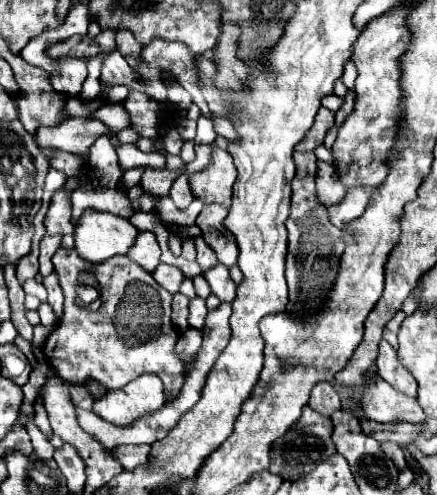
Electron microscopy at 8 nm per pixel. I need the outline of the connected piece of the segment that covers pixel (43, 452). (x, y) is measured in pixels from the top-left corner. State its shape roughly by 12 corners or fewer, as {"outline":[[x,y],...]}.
{"outline":[[33,418],[25,422],[33,452],[49,460],[53,446],[35,426]]}

